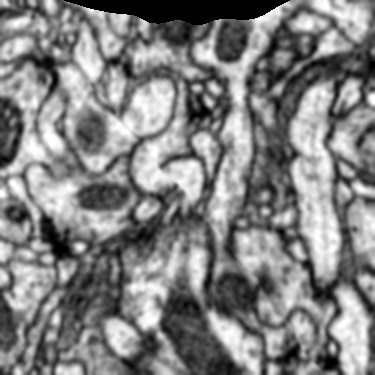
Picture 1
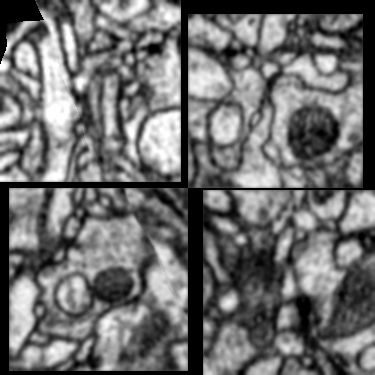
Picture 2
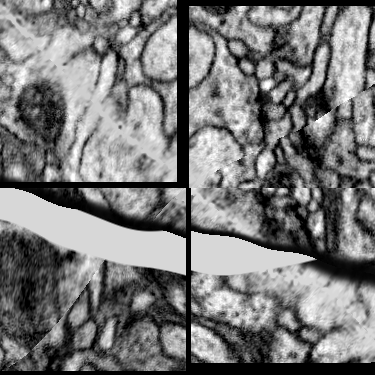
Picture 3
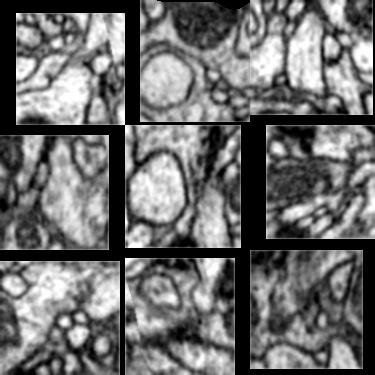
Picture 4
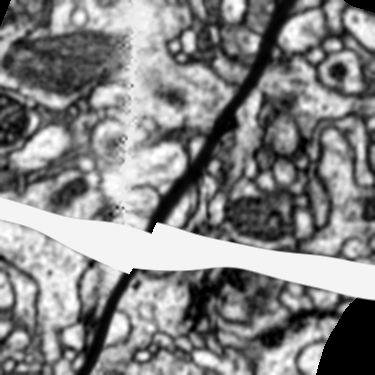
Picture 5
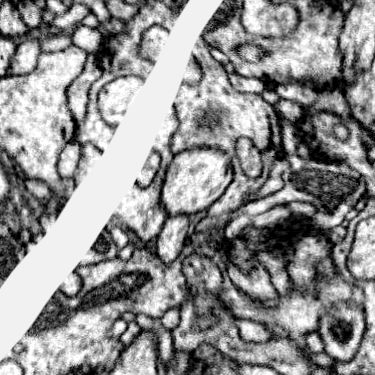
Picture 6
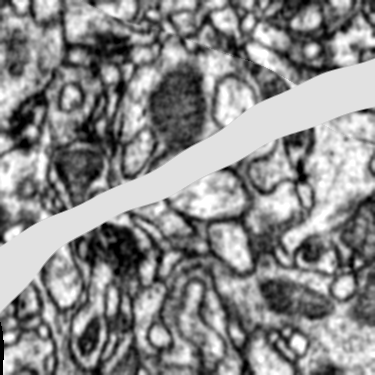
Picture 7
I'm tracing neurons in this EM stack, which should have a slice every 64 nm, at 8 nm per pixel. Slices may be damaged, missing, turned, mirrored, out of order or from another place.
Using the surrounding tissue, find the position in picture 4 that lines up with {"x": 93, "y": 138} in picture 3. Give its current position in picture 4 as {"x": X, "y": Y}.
{"x": 54, "y": 155}

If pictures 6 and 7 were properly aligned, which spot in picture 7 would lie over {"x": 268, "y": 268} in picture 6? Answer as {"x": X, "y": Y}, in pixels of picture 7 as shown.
{"x": 132, "y": 277}

